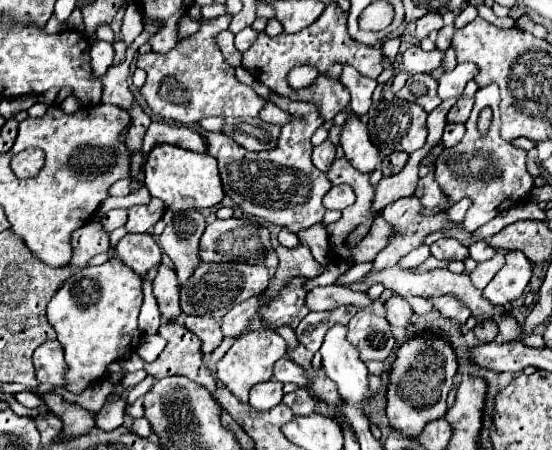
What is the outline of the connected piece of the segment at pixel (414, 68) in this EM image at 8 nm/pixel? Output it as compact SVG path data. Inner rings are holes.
M414 46L408 48L406 52L402 52L402 66L408 74L418 74L418 72L432 72L434 68L440 66L442 62L442 52L440 50L432 50L432 52L424 52L422 48Z

